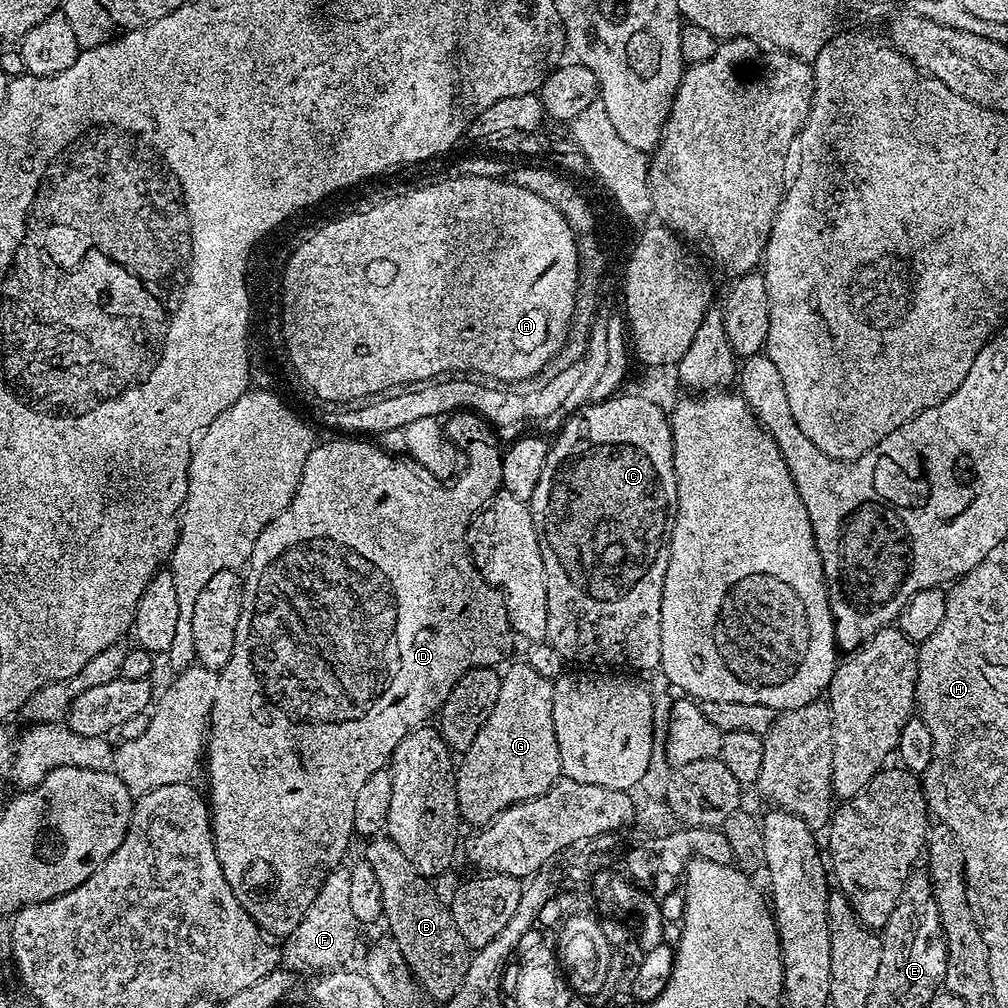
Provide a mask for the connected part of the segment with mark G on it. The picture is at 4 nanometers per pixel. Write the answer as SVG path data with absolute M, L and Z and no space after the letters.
M517 662L513 668L503 669L498 690L498 702L494 702L494 710L490 710L490 718L478 730L478 738L470 746L470 750L462 753L461 762L455 769L456 804L460 815L475 826L491 824L500 812L506 811L512 804L521 804L535 796L540 796L550 786L561 779L560 751L558 738L554 734L554 710L552 709L553 681L542 678L538 670L530 670L530 666Z

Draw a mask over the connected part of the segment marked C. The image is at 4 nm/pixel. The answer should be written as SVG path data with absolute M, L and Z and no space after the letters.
M615 394L606 400L599 400L596 403L587 403L584 407L577 409L563 421L562 427L555 433L556 441L551 441L546 458L546 466L542 466L542 478L538 478L538 487L534 490L530 501L532 517L536 533L540 539L540 549L542 550L542 566L546 570L546 606L548 607L548 635L546 637L549 644L562 654L562 658L572 666L603 666L608 670L628 670L633 668L636 672L648 672L659 669L662 658L662 586L666 582L666 566L670 562L670 542L672 541L672 527L676 521L676 511L678 510L678 482L676 481L676 471L674 470L674 450L672 441L672 422L667 411L663 412L658 405L648 396L630 397L625 394Z

